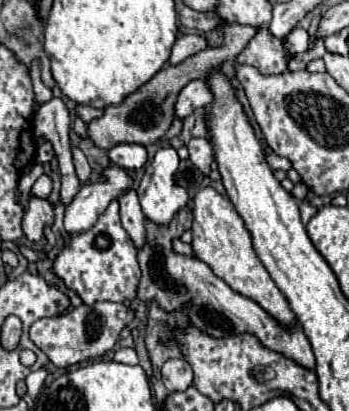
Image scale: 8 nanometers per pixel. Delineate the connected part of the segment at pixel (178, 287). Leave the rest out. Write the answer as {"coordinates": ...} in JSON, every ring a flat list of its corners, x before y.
{"coordinates":[[181,209,171,219,171,225,167,225,167,229,163,229,163,225,151,225,151,221,145,219,145,231,147,231,145,243,141,249,137,249,137,259,143,273,137,287,137,297,143,301,157,303,159,309,163,309,165,313,187,315,189,325,215,339,251,333,259,339,263,347,281,353,283,357,295,361,305,369,315,369,315,355,311,343,299,323,293,323,291,327,281,325,253,299,235,293,225,281,217,279,203,261,175,253,173,241,179,239,181,233,191,227,191,221,193,219,189,219,189,209]]}

